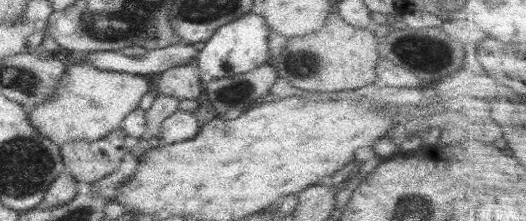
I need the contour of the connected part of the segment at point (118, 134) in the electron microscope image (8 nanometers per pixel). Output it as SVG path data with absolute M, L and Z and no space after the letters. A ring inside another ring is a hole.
M119 128L97 141L67 142L64 146L59 147L61 158L68 174L71 174L77 182L93 183L115 172L118 170L125 155L130 154L130 150L127 148L124 140L125 138L125 132Z

